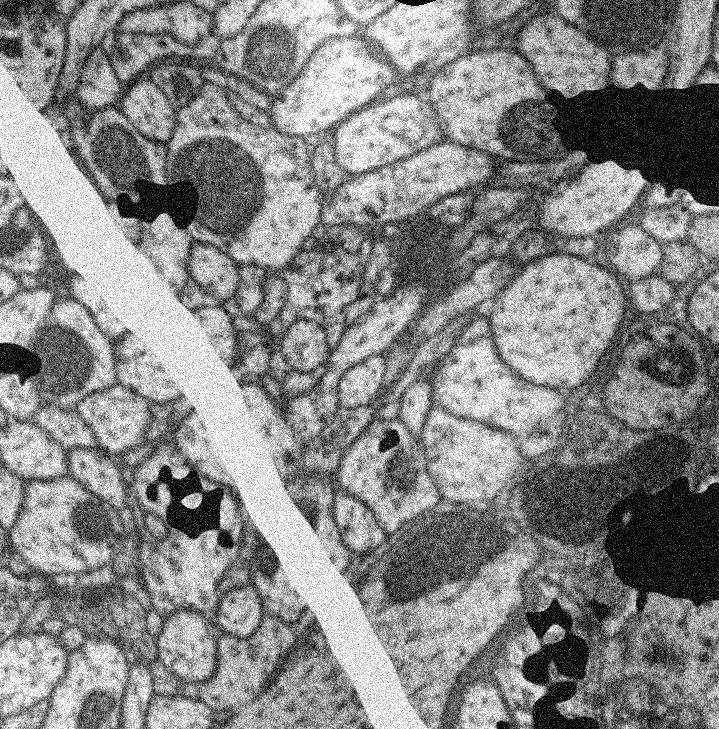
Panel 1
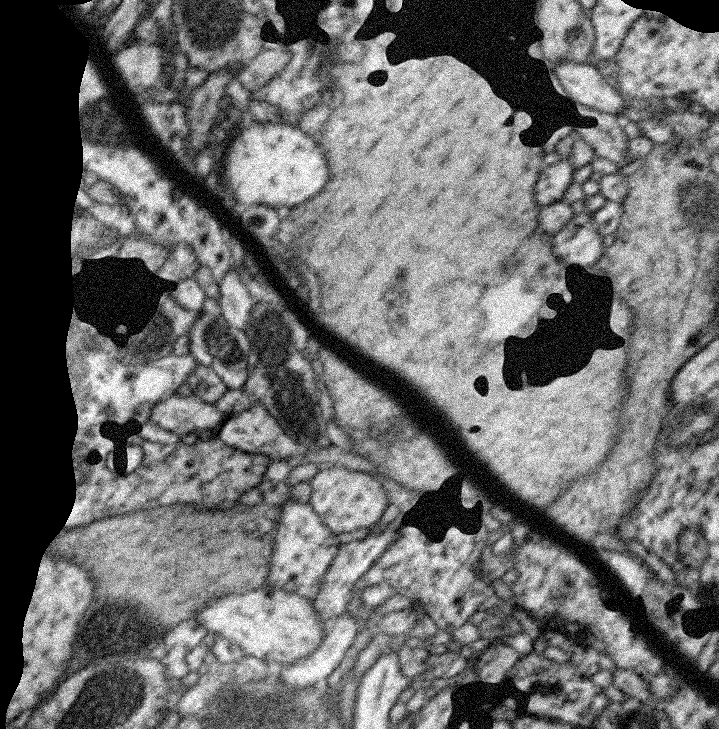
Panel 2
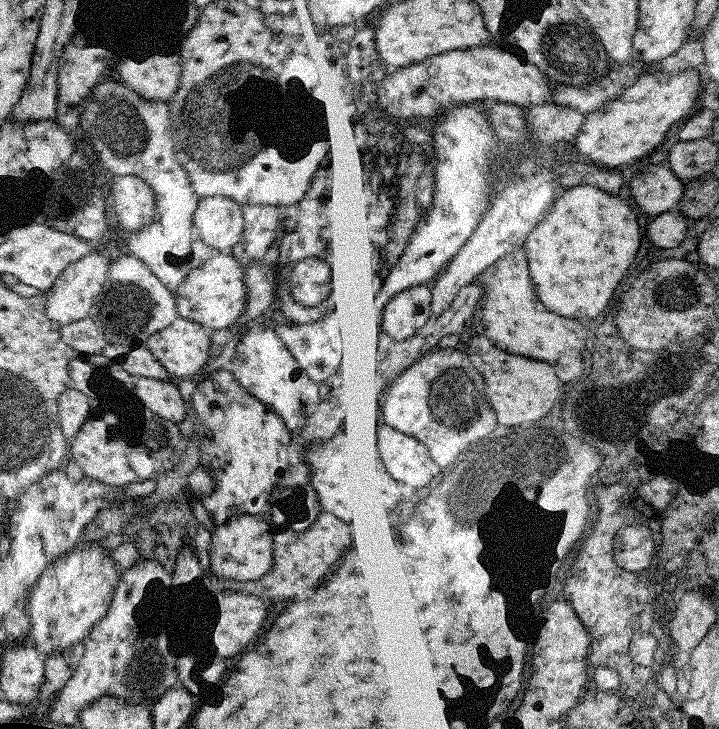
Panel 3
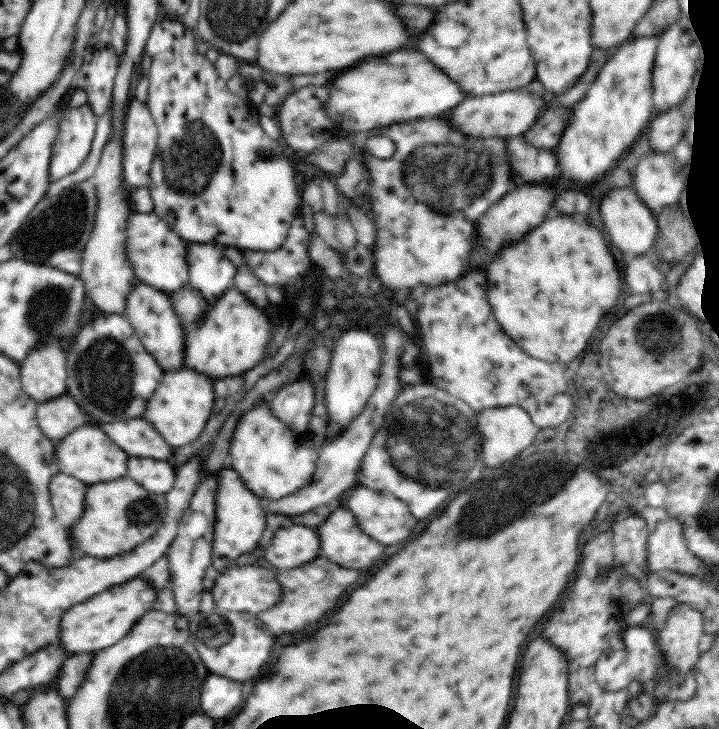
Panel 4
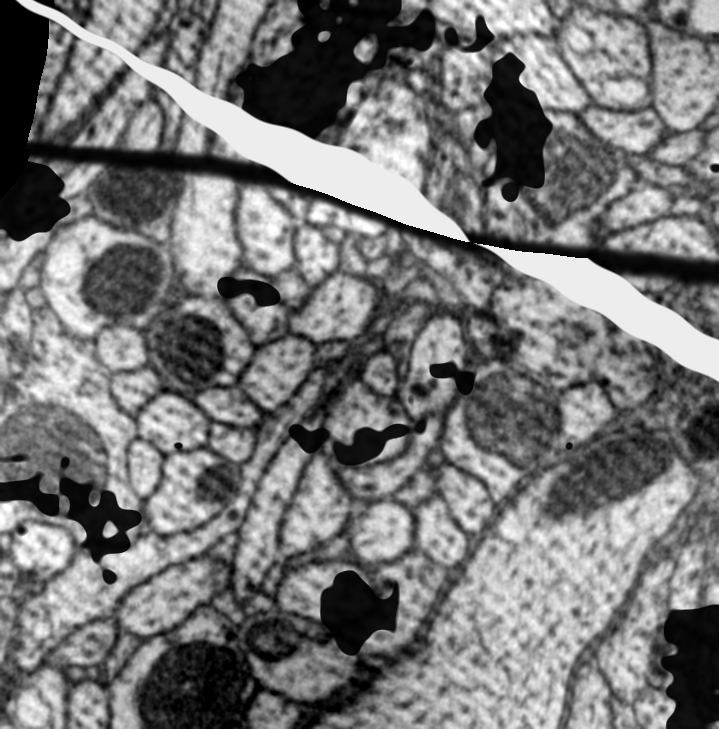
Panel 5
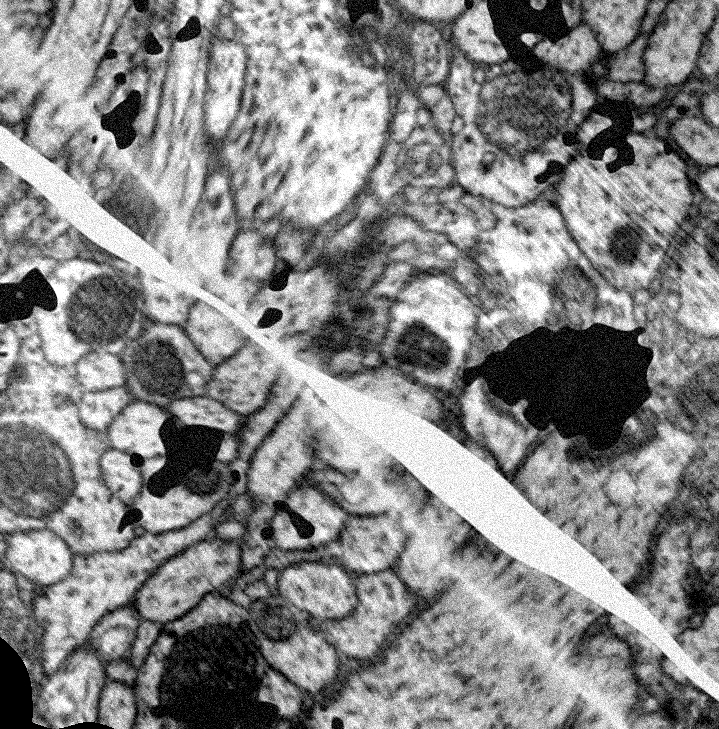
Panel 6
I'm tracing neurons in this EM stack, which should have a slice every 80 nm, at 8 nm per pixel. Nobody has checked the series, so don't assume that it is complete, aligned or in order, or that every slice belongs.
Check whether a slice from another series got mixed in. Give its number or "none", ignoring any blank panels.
2

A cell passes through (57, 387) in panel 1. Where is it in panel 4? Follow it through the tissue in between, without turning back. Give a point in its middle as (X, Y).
(110, 375)

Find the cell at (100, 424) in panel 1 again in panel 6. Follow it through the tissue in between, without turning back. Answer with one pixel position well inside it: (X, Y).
(242, 380)

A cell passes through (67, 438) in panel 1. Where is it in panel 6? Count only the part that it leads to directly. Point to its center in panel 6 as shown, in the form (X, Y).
(201, 412)

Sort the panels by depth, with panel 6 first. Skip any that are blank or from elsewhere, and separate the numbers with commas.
6, 5, 4, 3, 1

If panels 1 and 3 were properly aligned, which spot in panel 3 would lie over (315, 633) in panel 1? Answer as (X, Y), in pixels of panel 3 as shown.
(408, 525)

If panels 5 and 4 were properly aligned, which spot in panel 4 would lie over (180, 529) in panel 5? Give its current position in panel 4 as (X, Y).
(117, 553)

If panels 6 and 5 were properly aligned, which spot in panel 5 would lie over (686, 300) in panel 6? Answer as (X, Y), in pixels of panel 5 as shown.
(713, 304)

